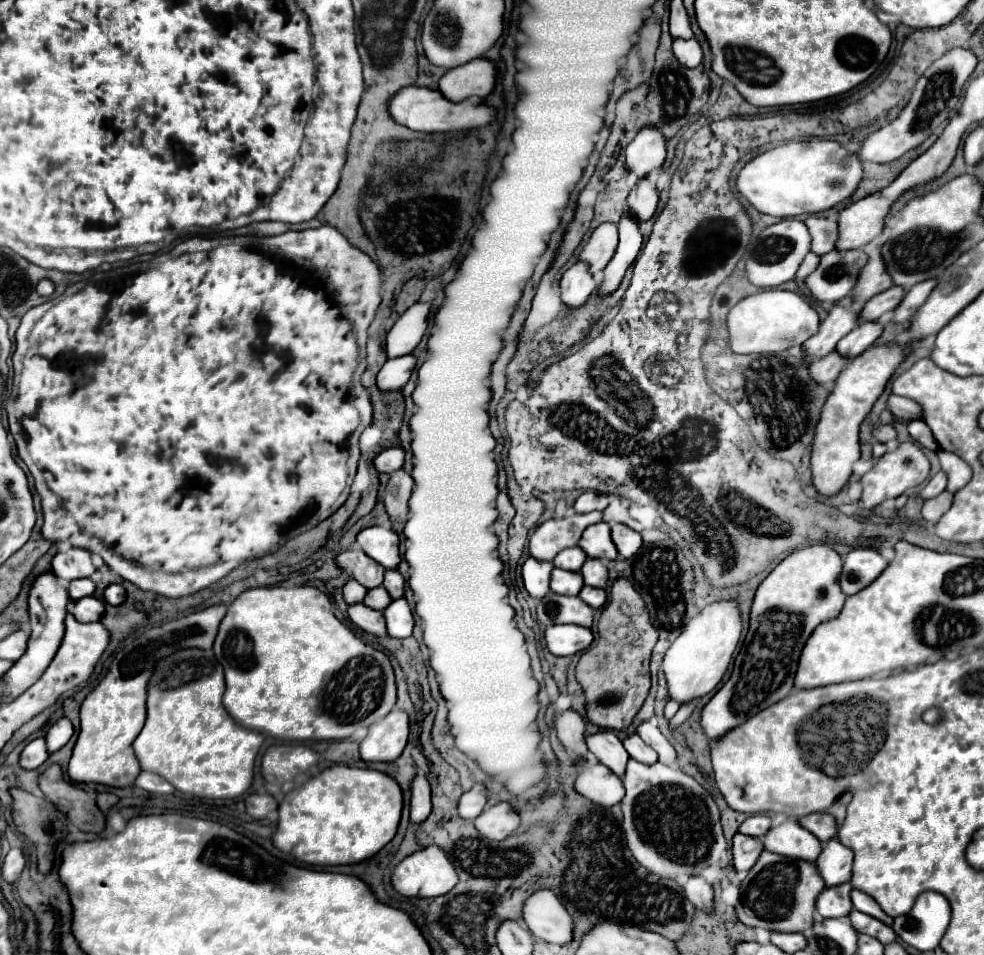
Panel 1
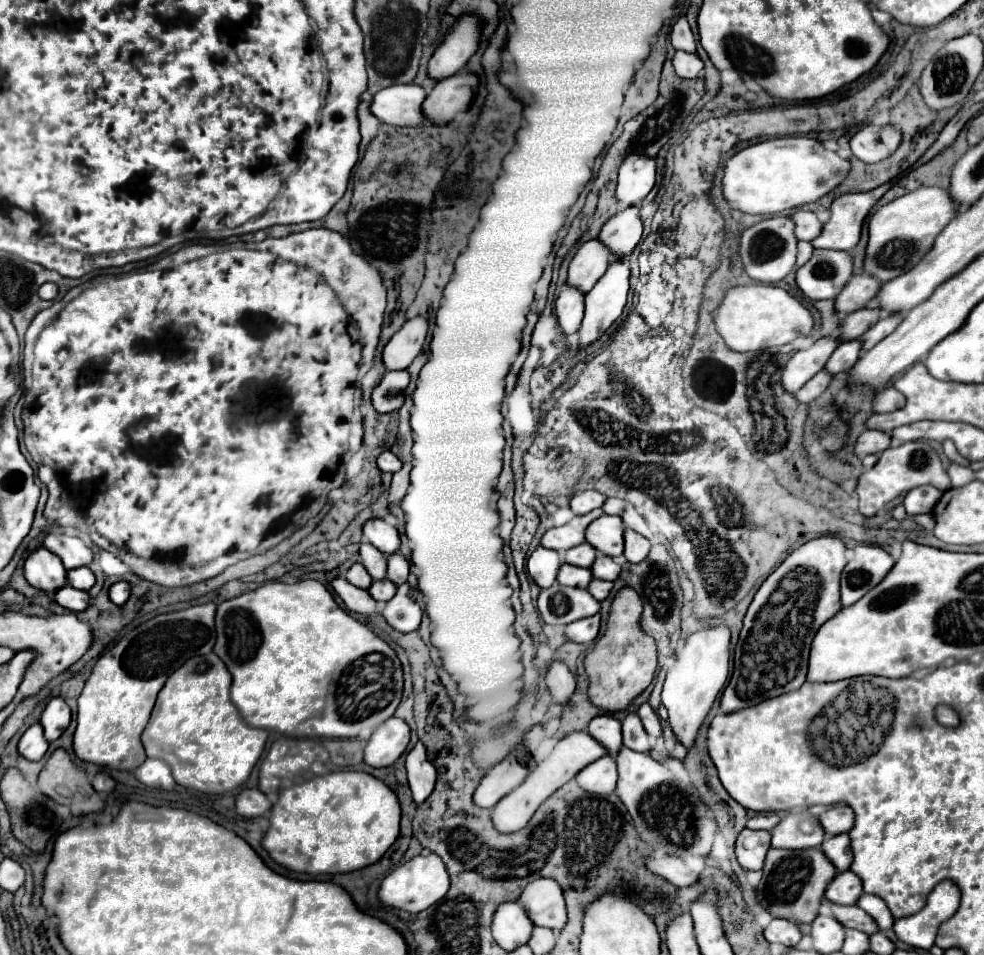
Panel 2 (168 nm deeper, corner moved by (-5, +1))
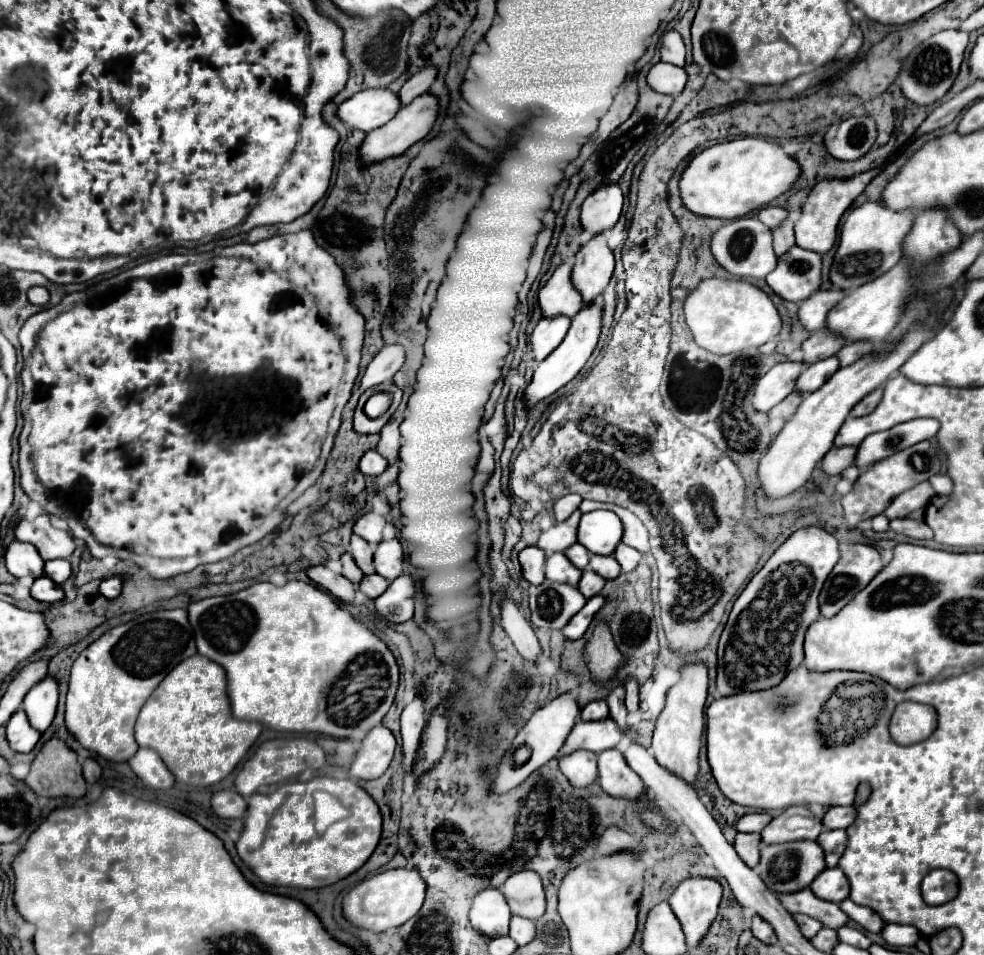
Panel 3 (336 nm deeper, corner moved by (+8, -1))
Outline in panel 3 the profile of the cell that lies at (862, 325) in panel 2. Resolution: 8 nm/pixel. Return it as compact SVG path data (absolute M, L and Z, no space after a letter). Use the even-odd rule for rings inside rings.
M824 329L816 331L812 337L808 337L804 343L802 343L802 361L806 365L812 365L816 361L822 361L822 359L828 359L830 355L836 355L838 349L840 349L840 343L836 343L836 339L828 339L828 335L824 335Z

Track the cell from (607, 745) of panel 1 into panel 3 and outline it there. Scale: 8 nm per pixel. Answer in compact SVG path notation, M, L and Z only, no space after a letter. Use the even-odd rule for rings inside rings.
M606 699L590 701L582 709L582 721L588 721L588 719L606 719L606 717L608 717L608 703L606 703Z

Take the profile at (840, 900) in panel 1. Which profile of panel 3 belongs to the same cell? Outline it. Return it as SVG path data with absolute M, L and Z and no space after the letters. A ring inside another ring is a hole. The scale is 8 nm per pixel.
M832 867L832 869L824 869L812 883L810 889L814 891L816 897L824 899L824 901L832 901L832 903L840 903L848 897L850 893L850 885L848 879L844 875L844 871L840 867Z

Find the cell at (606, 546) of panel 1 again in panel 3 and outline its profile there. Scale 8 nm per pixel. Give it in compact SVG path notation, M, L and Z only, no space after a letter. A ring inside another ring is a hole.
M590 511L584 513L578 527L578 543L582 543L590 553L604 551L612 555L616 545L622 541L622 521L612 511Z

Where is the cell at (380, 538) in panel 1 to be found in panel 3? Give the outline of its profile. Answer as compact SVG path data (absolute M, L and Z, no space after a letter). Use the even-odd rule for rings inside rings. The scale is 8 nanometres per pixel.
M370 511L354 523L354 533L372 545L378 545L382 541L382 527L384 527L384 517Z

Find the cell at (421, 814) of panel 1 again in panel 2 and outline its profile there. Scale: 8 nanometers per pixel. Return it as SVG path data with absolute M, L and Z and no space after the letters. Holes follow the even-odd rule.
M421 743L415 745L415 749L407 755L405 761L407 767L407 777L409 777L409 787L413 791L413 799L417 805L421 805L435 789L435 767L433 763L427 761L425 747Z

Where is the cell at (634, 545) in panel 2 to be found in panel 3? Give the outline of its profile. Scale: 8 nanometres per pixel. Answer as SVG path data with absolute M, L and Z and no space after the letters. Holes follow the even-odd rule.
M620 543L620 545L616 547L616 551L614 551L614 557L616 557L616 561L620 563L622 571L628 573L628 571L636 569L636 565L638 565L640 559L642 559L642 553L636 551L636 549L632 549L632 547L628 547L628 545L624 545L624 543Z

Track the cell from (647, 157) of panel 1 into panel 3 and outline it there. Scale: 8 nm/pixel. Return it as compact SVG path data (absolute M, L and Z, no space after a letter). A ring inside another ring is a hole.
M616 185L614 189L600 189L594 191L584 203L580 213L580 225L590 235L600 235L606 229L614 227L620 213L622 213L622 191Z

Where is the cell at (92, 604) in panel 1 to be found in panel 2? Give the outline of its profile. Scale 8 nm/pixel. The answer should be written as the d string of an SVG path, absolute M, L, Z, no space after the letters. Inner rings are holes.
M65 585L63 589L59 589L59 593L55 593L55 601L65 609L81 613L89 607L91 595L87 591L79 591L79 589L73 589L73 587Z

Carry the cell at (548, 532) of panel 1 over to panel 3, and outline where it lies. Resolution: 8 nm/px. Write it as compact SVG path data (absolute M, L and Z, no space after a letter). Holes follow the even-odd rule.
M574 511L572 517L568 517L566 521L562 523L556 523L552 525L548 531L544 531L538 539L538 545L540 549L544 549L548 555L550 553L556 553L556 551L564 551L568 549L570 545L574 545L578 539L576 539L576 529L578 529L578 521L580 521L582 513L580 511Z

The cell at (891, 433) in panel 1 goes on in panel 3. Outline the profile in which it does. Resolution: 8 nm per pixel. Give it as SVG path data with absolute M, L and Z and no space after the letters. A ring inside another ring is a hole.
M832 447L824 455L820 467L826 475L840 475L846 467L852 465L852 455L856 455L856 447Z

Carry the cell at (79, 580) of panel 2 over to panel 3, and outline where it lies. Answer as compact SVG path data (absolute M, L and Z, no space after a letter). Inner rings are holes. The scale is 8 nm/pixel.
M52 559L44 563L44 575L50 577L54 583L62 585L70 577L70 563L66 559Z

